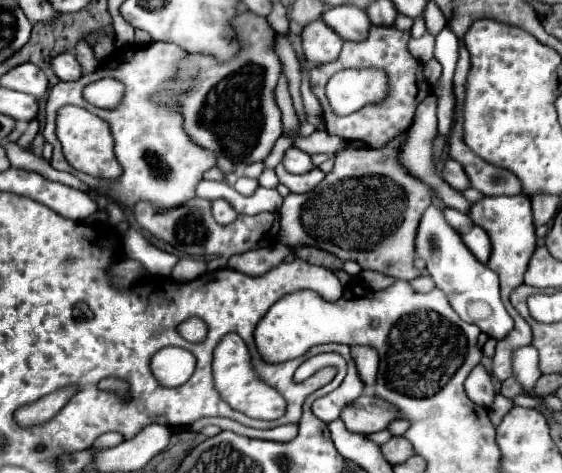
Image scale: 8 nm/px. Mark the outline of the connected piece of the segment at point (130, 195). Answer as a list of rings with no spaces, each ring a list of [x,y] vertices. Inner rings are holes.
[[[153,42],[147,44],[145,48],[121,48],[115,50],[109,62],[103,62],[97,72],[85,74],[75,82],[57,82],[49,90],[49,100],[47,100],[47,124],[43,128],[43,136],[47,142],[53,144],[53,158],[51,166],[55,170],[65,170],[75,174],[79,180],[83,180],[89,186],[103,188],[101,194],[107,194],[109,198],[133,206],[139,200],[149,200],[157,206],[179,206],[185,200],[193,198],[193,188],[201,180],[201,174],[207,168],[215,166],[213,156],[205,152],[203,148],[197,148],[189,138],[185,138],[185,130],[181,128],[181,114],[177,112],[177,106],[171,108],[161,108],[151,102],[151,96],[159,92],[167,80],[173,80],[177,62],[185,56],[185,50],[179,48],[177,44],[169,42]],[[101,78],[117,78],[125,84],[125,98],[115,110],[101,110],[85,102],[83,98],[83,88],[91,82],[97,82]],[[65,104],[77,104],[81,108],[87,108],[95,112],[99,118],[103,118],[111,126],[111,134],[115,140],[117,148],[117,162],[123,168],[123,174],[117,180],[101,180],[83,172],[75,172],[75,168],[69,166],[61,152],[61,144],[55,136],[55,114],[61,106]]]

